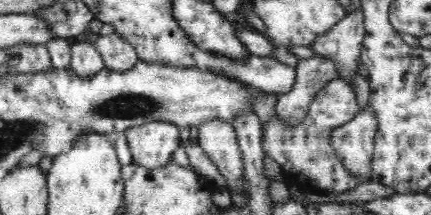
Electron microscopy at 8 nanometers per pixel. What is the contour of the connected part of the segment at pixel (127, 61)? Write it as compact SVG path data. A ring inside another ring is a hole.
M116 32L106 36L99 36L95 42L98 52L102 54L104 65L114 71L132 69L138 61L136 48L130 42L120 38Z

